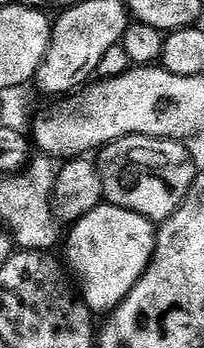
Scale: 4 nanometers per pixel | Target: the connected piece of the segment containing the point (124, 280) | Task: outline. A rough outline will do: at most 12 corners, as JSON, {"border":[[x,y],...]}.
{"border":[[103,202],[77,220],[64,260],[95,314],[150,265],[155,221]]}

